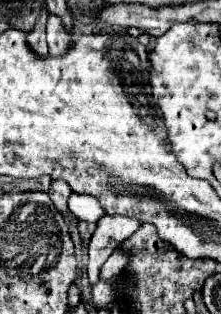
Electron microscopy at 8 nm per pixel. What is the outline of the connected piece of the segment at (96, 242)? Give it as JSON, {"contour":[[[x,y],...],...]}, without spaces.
{"contour":[[[103,216],[97,222],[97,230],[93,232],[93,238],[89,242],[89,264],[87,264],[89,284],[95,284],[99,280],[99,270],[103,262],[137,228],[139,228],[139,222],[127,216]]]}

